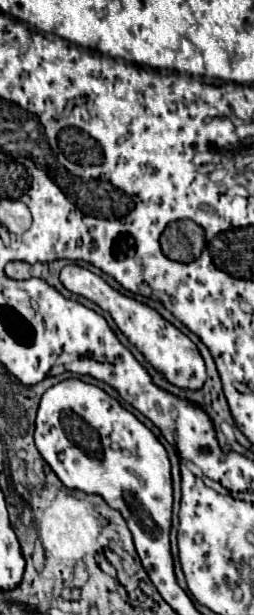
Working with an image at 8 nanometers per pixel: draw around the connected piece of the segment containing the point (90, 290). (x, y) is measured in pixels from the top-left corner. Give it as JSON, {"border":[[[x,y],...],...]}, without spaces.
{"border":[[[67,265],[61,269],[59,275],[61,283],[65,285],[65,289],[69,289],[75,295],[83,295],[89,301],[97,303],[101,309],[109,311],[111,317],[115,319],[117,327],[125,333],[125,337],[145,355],[145,359],[167,377],[169,383],[177,385],[177,387],[185,387],[185,389],[199,389],[205,381],[205,363],[203,357],[199,355],[199,349],[195,347],[195,343],[181,333],[177,327],[173,327],[169,321],[165,321],[153,307],[139,303],[133,297],[127,297],[123,293],[119,293],[117,289],[113,289],[111,285],[107,285],[99,275],[91,273],[85,267],[77,267],[77,265]]]}

